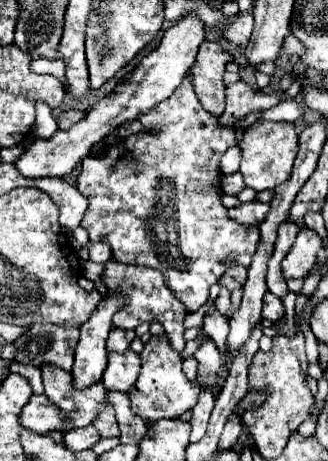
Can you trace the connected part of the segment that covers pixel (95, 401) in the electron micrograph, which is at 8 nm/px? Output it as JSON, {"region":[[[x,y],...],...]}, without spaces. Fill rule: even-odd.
{"region":[[[42,369],[42,381],[48,401],[62,411],[64,427],[60,431],[90,425],[106,405],[102,381],[78,391],[72,387],[72,375],[64,369]]]}

